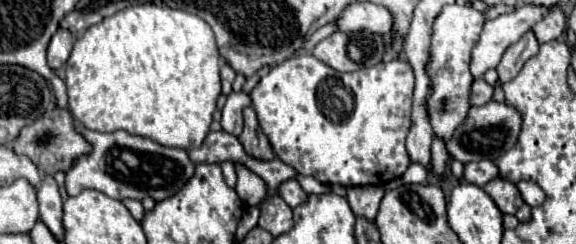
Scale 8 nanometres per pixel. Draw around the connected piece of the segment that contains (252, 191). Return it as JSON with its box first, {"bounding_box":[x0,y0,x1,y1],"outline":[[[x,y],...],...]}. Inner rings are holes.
{"bounding_box":[236,163,266,207],"outline":[[[236,163],[236,173],[238,173],[238,185],[236,185],[238,197],[250,207],[260,205],[266,197],[266,185],[262,183],[262,179],[254,173],[248,173],[248,169],[240,163]]]}

